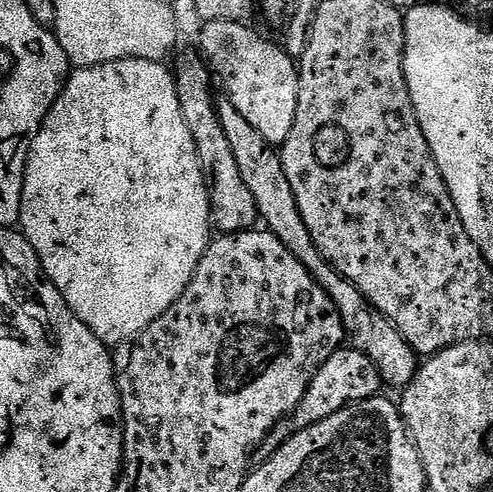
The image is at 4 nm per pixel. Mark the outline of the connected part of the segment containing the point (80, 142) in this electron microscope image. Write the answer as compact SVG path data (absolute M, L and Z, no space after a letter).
M121 60L71 71L62 95L58 97L58 101L42 123L34 145L30 147L30 159L26 161L20 231L36 250L47 281L54 284L56 290L60 290L72 314L76 314L76 318L80 318L80 322L84 322L84 326L88 326L88 330L92 330L92 334L96 334L96 338L100 338L100 342L107 346L122 344L130 339L133 341L150 325L161 320L183 296L187 295L194 275L198 273L199 264L212 247L212 240L211 237L208 238L206 228L210 186L198 157L192 130L188 130L188 122L184 122L184 110L180 110L178 81L175 73L169 72L166 66L157 60Z

